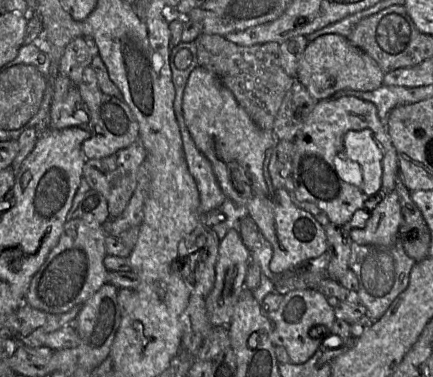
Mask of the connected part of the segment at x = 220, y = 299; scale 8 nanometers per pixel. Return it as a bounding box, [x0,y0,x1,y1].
[206,229,251,327]

